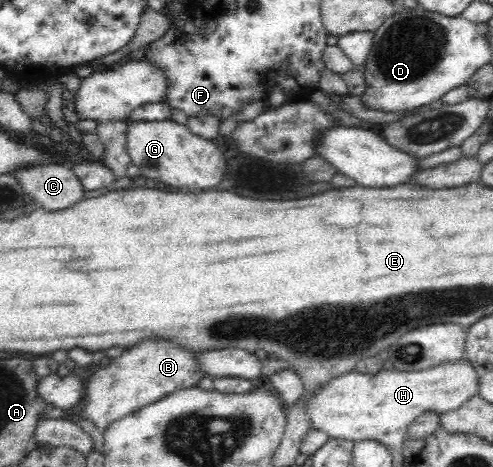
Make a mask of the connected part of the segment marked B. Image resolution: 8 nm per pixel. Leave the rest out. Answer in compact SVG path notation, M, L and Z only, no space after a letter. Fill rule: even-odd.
M146 340L126 348L122 356L114 358L107 367L100 368L88 378L78 422L84 420L104 432L110 424L140 407L152 404L175 390L196 387L202 375L192 351L170 344L170 341Z

